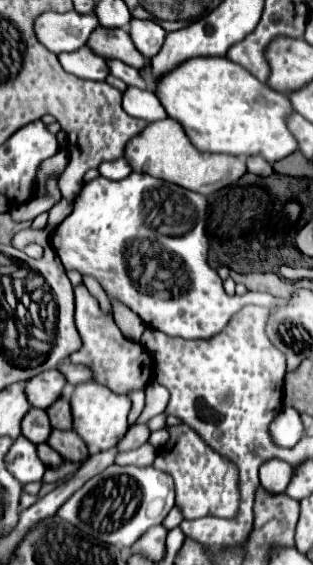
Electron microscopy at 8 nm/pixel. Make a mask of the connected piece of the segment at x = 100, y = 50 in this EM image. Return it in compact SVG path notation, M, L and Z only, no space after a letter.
M96 27L90 39L86 41L86 47L90 47L96 55L104 59L118 59L118 61L128 63L134 69L140 69L146 65L146 59L134 47L130 35L124 29Z

